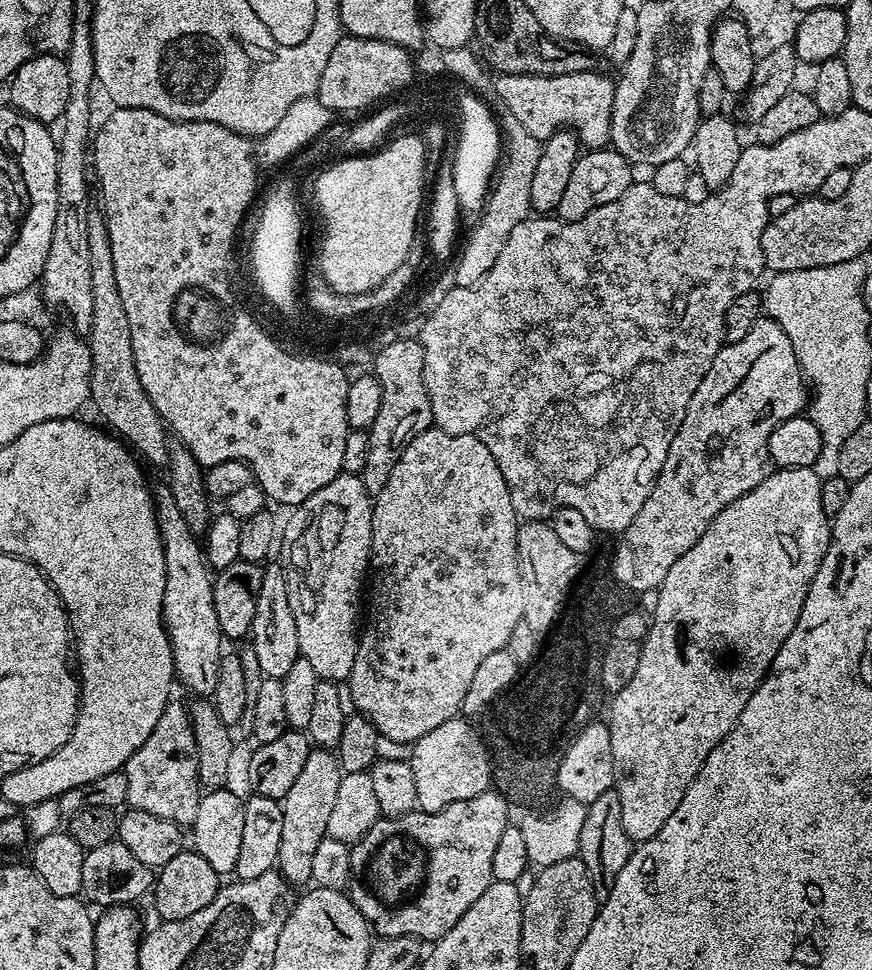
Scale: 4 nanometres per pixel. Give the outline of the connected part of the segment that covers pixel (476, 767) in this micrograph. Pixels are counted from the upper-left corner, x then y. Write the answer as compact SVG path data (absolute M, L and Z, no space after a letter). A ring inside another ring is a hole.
M458 718L442 722L442 726L430 730L430 734L416 741L412 748L410 763L414 770L414 787L418 789L416 806L419 811L437 812L454 802L462 802L488 791L484 787L488 772L484 749Z

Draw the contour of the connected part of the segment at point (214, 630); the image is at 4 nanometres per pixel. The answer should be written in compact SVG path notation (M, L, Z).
M154 484L151 494L166 562L162 610L164 628L168 631L168 641L172 647L174 676L193 692L193 697L211 698L218 686L218 666L222 655L222 633L218 626L218 614L214 611L214 576L204 555L203 545L199 539L196 540L197 535L180 513L168 484Z

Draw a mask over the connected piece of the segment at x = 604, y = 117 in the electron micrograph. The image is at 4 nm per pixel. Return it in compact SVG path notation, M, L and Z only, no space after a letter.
M599 70L590 72L571 72L570 74L562 74L561 76L502 76L497 75L494 80L494 88L496 84L496 96L504 103L503 107L510 113L514 114L514 118L518 118L518 122L522 122L522 126L529 134L534 134L534 138L546 141L554 135L555 132L561 130L571 130L576 133L576 139L580 141L585 149L595 150L605 147L612 139L612 111L614 110L614 94L616 86L613 77L603 76Z

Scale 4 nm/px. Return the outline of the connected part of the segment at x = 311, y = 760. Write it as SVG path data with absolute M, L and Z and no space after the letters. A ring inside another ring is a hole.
M313 747L312 753L306 758L306 766L302 766L298 779L294 781L294 786L290 786L290 794L286 794L280 805L282 810L282 842L278 846L278 858L276 863L278 871L289 884L299 886L299 884L309 883L312 880L312 859L314 850L328 836L327 827L330 821L330 813L333 812L334 802L337 801L339 783L344 778L341 771L337 753L323 747Z

